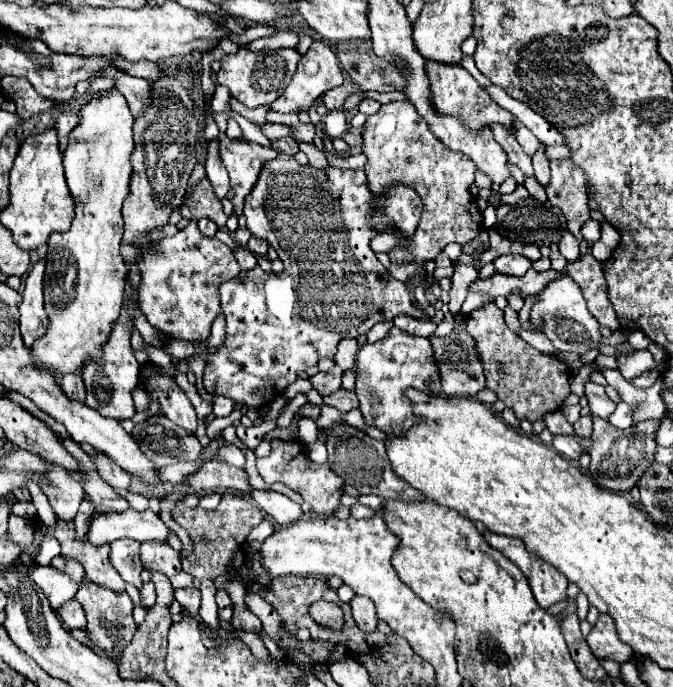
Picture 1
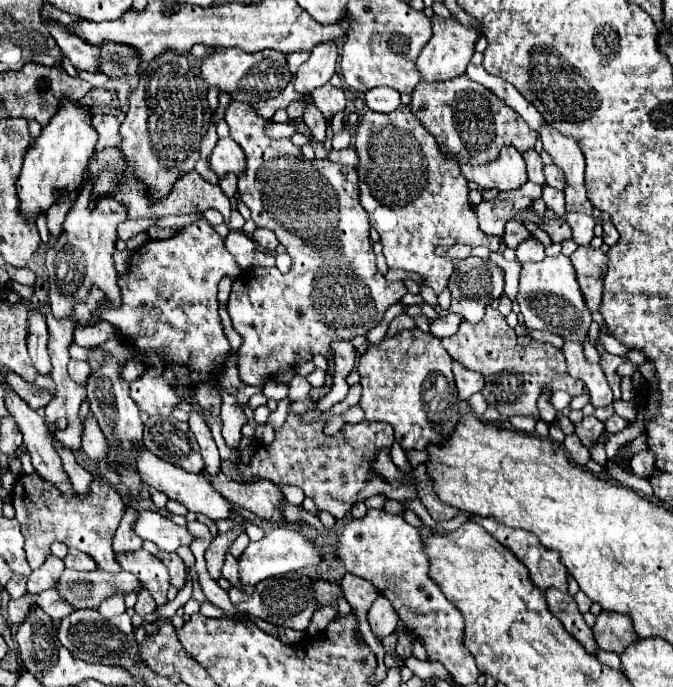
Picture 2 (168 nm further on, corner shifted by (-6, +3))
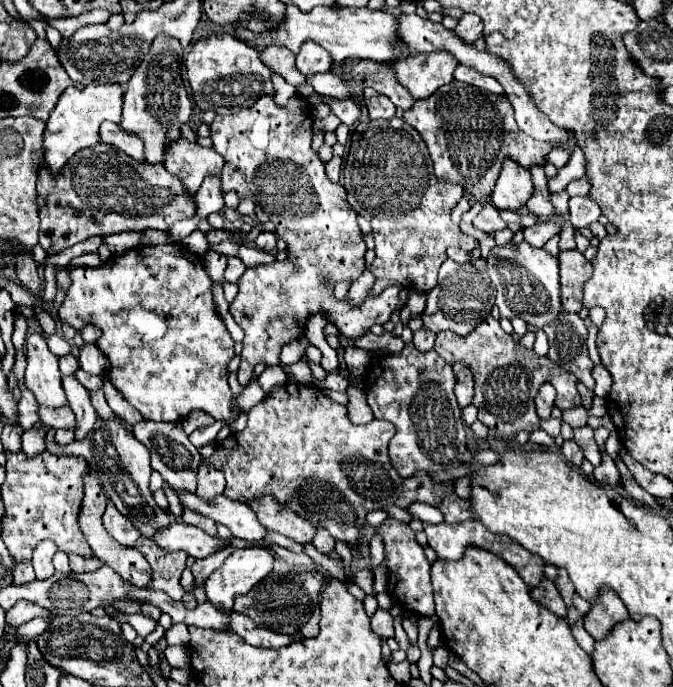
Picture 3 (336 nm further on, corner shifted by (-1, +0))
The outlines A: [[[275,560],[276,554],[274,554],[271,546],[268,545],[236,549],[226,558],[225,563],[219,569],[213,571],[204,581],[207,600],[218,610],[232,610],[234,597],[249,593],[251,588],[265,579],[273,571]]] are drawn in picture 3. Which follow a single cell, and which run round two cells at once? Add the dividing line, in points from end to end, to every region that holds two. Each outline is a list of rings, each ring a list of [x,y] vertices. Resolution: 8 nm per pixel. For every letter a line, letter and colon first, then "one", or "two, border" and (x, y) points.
A: one

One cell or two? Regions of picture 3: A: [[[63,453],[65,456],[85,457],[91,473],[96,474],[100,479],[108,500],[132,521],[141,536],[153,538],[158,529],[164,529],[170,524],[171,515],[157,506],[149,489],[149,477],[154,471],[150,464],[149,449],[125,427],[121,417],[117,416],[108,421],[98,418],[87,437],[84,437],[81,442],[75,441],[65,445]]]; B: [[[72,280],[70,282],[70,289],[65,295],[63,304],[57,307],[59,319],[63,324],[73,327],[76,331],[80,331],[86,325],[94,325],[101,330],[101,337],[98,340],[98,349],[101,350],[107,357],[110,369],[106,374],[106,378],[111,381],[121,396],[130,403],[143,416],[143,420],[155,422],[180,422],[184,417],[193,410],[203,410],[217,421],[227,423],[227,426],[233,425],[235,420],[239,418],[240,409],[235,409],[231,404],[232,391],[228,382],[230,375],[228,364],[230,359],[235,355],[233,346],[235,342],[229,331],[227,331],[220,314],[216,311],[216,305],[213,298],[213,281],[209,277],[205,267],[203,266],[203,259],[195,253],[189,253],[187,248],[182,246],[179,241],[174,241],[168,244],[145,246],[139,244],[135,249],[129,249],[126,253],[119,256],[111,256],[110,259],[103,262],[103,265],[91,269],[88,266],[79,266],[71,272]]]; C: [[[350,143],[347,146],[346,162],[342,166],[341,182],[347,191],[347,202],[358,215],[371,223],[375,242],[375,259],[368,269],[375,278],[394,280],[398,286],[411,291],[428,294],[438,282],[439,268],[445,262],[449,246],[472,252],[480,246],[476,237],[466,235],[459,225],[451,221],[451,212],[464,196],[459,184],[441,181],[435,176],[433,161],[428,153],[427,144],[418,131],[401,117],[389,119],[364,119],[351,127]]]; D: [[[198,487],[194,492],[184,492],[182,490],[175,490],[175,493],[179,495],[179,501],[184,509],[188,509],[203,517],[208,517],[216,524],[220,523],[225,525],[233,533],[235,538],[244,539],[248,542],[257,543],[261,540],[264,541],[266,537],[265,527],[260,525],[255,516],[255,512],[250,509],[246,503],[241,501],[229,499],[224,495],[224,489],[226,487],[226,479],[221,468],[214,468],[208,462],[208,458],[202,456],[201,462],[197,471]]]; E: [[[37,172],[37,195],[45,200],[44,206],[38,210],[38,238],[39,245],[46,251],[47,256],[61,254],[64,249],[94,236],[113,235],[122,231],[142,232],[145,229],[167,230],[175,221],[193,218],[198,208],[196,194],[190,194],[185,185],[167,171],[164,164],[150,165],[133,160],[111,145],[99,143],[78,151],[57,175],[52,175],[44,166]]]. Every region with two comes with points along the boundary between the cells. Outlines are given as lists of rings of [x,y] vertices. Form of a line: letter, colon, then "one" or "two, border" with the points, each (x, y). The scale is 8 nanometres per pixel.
A: one
B: one
C: one
D: two, border (194, 492), (204, 499), (209, 499), (220, 493), (223, 494)
E: one

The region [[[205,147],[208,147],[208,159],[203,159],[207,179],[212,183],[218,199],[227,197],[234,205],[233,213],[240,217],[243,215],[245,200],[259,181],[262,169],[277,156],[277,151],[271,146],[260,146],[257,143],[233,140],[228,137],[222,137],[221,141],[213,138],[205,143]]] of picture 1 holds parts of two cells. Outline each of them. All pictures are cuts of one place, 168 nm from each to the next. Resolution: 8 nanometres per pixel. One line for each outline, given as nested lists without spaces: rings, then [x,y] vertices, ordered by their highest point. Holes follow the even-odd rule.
[[[222,137],[219,150],[229,175],[227,199],[234,205],[233,213],[240,217],[243,215],[245,200],[259,181],[262,169],[277,156],[277,151],[271,146],[228,137]]]
[[[213,138],[205,143],[205,147],[208,147],[208,159],[203,159],[203,162],[207,179],[212,183],[214,193],[216,193],[218,199],[223,199],[223,197],[227,197],[230,183],[228,172],[220,157],[219,145],[218,138]]]

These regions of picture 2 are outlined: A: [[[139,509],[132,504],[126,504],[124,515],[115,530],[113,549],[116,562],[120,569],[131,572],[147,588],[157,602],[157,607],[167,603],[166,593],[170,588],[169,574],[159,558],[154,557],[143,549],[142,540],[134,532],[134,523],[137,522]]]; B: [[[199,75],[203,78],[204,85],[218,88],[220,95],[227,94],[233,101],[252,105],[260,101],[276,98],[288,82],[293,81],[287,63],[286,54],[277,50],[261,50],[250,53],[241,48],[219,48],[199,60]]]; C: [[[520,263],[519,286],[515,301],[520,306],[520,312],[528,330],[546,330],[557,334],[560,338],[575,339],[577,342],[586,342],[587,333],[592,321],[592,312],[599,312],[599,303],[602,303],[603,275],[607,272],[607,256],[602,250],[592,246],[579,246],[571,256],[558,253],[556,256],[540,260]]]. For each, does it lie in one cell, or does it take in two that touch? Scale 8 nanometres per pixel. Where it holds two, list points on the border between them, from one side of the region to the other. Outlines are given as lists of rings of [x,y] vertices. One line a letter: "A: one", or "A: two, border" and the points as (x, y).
A: two, border (142, 549), (128, 551), (115, 553)
B: one
C: two, border (569, 256), (583, 302), (590, 313)

